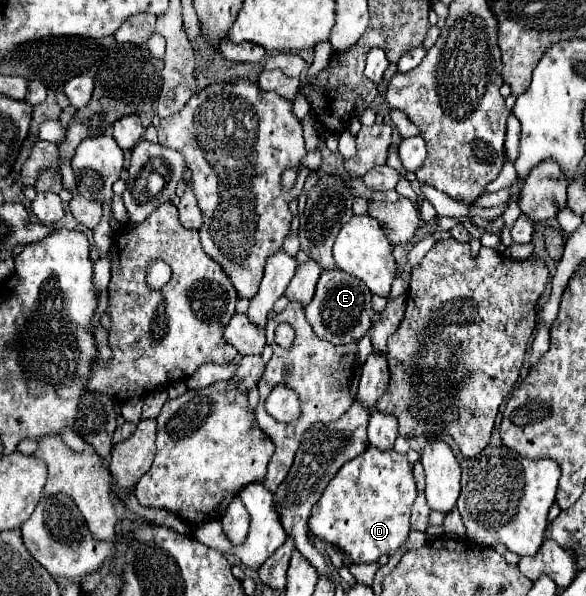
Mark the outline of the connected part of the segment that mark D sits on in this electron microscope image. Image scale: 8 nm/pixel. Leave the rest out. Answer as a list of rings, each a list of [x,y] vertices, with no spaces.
[[[368,446],[338,470],[320,500],[312,506],[310,532],[338,546],[352,562],[374,562],[382,554],[392,556],[410,532],[410,508],[416,498],[412,468],[406,456]]]

